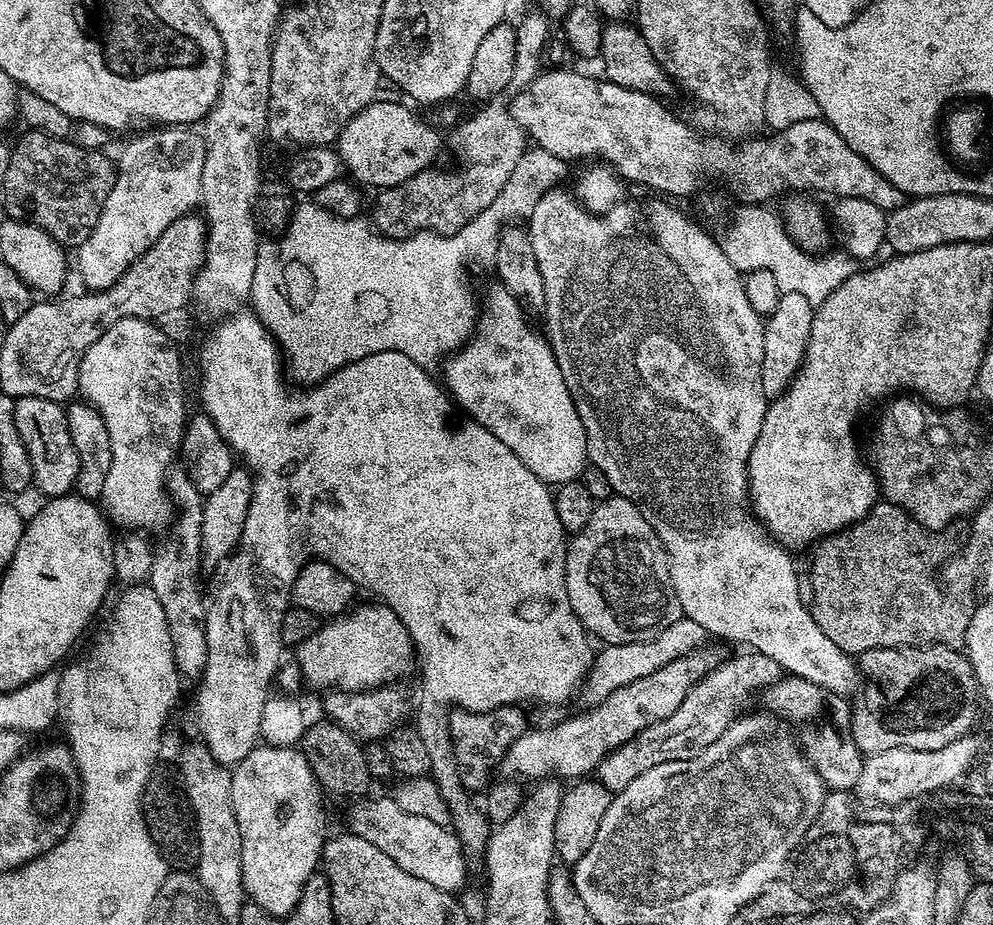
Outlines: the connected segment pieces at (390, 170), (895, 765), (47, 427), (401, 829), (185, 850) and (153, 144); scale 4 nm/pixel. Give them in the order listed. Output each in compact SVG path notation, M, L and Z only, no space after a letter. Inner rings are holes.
M377 98L371 104L359 112L346 126L340 131L338 141L338 155L341 165L348 168L364 184L373 184L376 190L398 186L406 182L408 178L413 178L425 168L433 167L440 156L440 144L442 148L442 136L427 124L420 116L415 116L407 103L399 104L396 100L383 100Z
M969 734L942 746L942 750L914 750L913 748L895 748L871 753L864 760L860 777L856 783L855 795L865 796L868 800L877 800L880 804L899 806L908 800L927 797L955 785L968 772L968 767L976 760L975 735Z
M22 397L14 406L14 426L22 434L22 443L34 466L32 483L46 498L69 495L78 478L78 450L74 450L74 438L70 438L68 413L63 403L46 398Z
M391 795L376 796L369 804L356 804L348 812L347 831L354 836L366 838L382 854L394 858L406 874L430 882L443 892L459 893L459 888L468 880L469 857L465 855L459 838L451 827L418 818L418 814L406 814Z
M157 763L150 778L144 784L144 793L140 799L140 809L148 827L148 833L157 848L176 866L195 865L198 858L198 838L196 822L192 816L191 804L184 793L184 784L180 773L170 763Z
M160 126L140 134L145 136L130 141L121 150L114 190L110 190L110 198L106 198L106 206L102 206L102 214L90 238L86 238L86 242L82 242L74 252L74 268L80 271L85 289L98 292L117 283L127 268L150 250L150 246L158 241L175 219L191 213L201 203L202 162L206 162L206 145L203 135L192 131L196 130L188 126Z

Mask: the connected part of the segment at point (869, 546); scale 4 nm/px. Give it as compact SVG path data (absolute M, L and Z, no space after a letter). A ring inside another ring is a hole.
M878 502L857 524L819 541L812 556L810 607L822 634L826 634L838 650L849 654L922 644L945 644L947 648L963 649L969 613L944 597L945 589L938 579L946 560L944 535L943 531L923 528L900 505Z

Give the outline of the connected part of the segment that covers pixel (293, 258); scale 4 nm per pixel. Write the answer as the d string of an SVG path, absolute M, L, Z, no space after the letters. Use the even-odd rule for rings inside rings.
M529 147L504 192L468 225L449 236L422 231L404 239L386 237L359 215L340 217L317 202L297 203L287 227L275 237L277 240L265 239L261 243L250 297L251 311L267 326L286 357L287 375L300 386L319 384L347 364L382 350L406 354L406 358L414 358L423 368L431 369L432 364L439 365L442 358L463 348L478 323L478 296L468 289L468 267L480 263L491 265L506 226L523 221L520 220L523 216L524 219L531 217L542 189L555 185L552 183L567 168L570 168L569 161L554 157L540 147ZM424 244L432 244L432 252L424 248ZM431 256L432 272L424 272L420 259L428 260Z

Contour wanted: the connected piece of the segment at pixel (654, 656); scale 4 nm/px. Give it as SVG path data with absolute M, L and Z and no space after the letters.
M681 618L674 622L674 626L666 626L654 638L643 640L642 642L607 644L595 655L591 670L584 681L579 693L583 707L589 708L605 701L616 689L629 685L630 682L637 681L638 678L644 678L646 674L654 674L654 670L662 670L670 662L690 654L696 648L705 647L706 634L702 626L693 620Z

